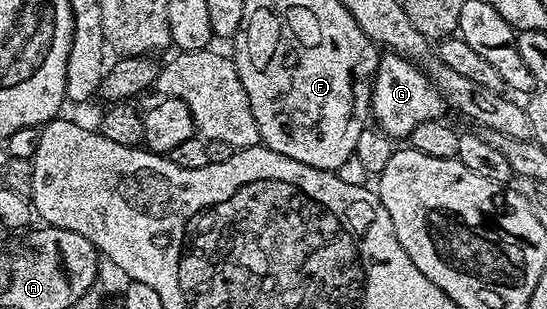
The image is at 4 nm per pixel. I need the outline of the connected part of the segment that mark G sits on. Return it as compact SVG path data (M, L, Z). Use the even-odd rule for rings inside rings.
M384 51L371 81L370 119L374 127L392 138L410 137L413 126L417 126L420 120L437 120L444 115L445 101L435 87L435 81L415 63L414 59L399 56L396 52Z

